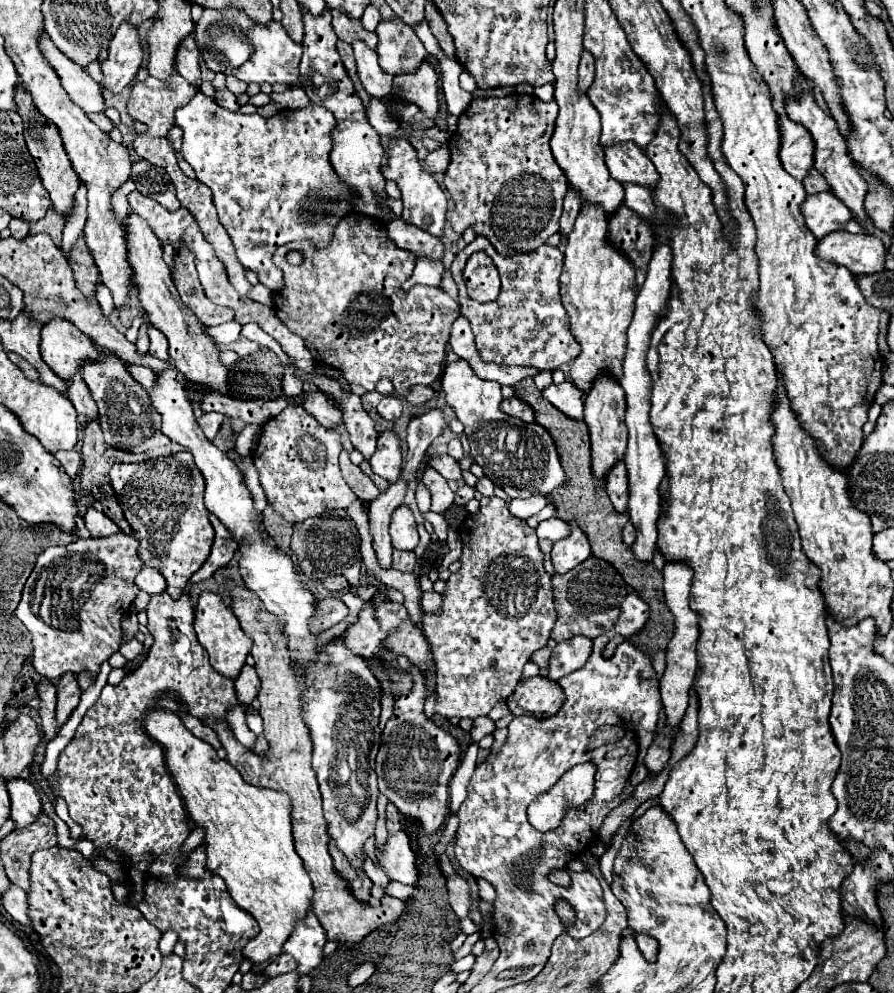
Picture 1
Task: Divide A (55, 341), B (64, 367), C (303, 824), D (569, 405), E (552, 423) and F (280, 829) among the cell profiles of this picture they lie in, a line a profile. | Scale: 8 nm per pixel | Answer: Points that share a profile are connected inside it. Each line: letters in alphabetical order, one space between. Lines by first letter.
A B
C
D
E
F

